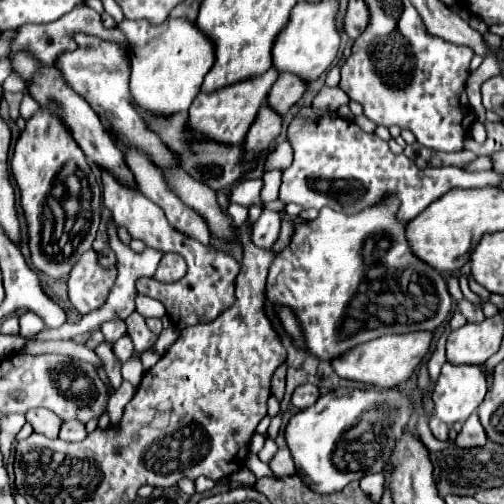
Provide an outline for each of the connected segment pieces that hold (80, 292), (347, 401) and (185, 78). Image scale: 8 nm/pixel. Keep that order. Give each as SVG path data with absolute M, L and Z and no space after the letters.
M93 249L85 251L75 263L69 275L69 299L79 313L89 313L103 305L117 269L103 269L97 263L97 253Z
M337 389L321 395L313 407L295 413L285 427L285 443L295 461L297 475L301 475L301 479L311 491L327 495L327 493L341 491L347 483L363 479L369 473L381 473L391 457L395 439L401 437L403 429L409 423L411 411L413 411L413 405L407 399L407 395L393 389L369 389L369 391Z
M167 19L161 25L149 25L147 21L121 21L115 25L129 39L131 57L131 97L141 111L153 111L155 115L173 115L177 111L187 111L191 101L197 97L203 77L215 61L213 43L187 19Z

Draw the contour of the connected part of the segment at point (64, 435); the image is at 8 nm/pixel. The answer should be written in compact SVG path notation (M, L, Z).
M67 421L67 423L63 423L59 439L65 439L65 441L81 441L81 439L85 439L85 437L87 437L85 423L77 423L77 421Z

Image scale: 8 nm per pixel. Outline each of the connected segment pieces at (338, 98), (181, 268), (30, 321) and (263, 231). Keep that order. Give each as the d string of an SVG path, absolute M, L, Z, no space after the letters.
M323 87L315 99L313 99L313 105L315 107L321 107L321 109L339 109L341 105L347 105L349 103L349 95L345 95L345 91L341 91L341 87Z
M165 253L161 257L159 269L155 273L155 279L171 283L171 281L181 279L185 275L185 271L187 271L187 265L185 265L185 261L183 261L181 255L177 255L177 253Z
M25 311L19 317L19 325L21 325L21 335L25 335L25 337L33 337L35 333L39 333L39 331L45 329L43 321L35 313L31 313L31 311Z
M263 211L259 221L251 227L251 243L261 249L269 249L279 237L279 227L281 221L277 211Z

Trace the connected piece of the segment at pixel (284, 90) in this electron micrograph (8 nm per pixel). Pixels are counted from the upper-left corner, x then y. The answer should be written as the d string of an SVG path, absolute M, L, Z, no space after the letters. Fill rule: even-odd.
M281 73L279 79L275 81L275 85L271 87L267 99L265 99L265 105L273 111L277 111L279 115L285 115L293 103L297 103L301 99L301 95L305 93L307 85L291 75L291 73Z

